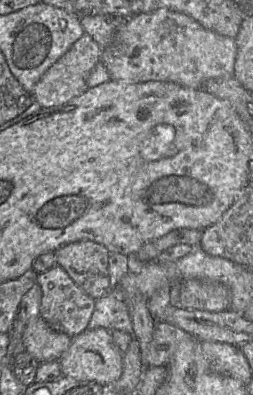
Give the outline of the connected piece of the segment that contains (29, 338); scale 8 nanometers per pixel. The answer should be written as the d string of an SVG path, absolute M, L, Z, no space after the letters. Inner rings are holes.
M41 316L28 322L23 332L25 350L39 362L59 360L72 337L52 328Z

